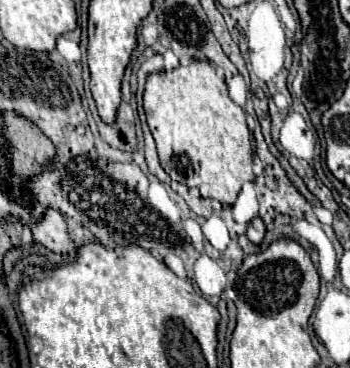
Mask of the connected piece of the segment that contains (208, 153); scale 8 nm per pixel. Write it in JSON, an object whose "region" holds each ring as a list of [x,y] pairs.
{"region":[[[193,61],[169,73],[149,75],[143,107],[161,165],[173,181],[197,187],[203,197],[217,199],[221,205],[233,205],[243,183],[255,179],[245,111],[231,101],[223,75],[211,63]]]}

